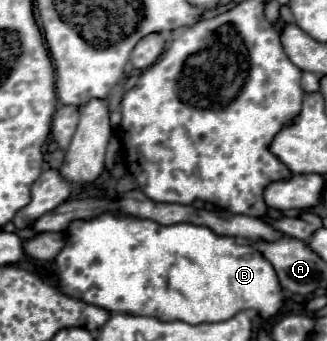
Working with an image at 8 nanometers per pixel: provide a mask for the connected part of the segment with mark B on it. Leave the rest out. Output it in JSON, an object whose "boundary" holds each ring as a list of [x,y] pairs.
{"boundary":[[[106,212],[92,220],[76,220],[66,230],[66,236],[66,246],[54,262],[58,288],[72,298],[86,300],[110,312],[154,316],[164,322],[186,320],[188,324],[200,324],[222,322],[242,310],[256,310],[262,320],[270,320],[286,300],[274,266],[254,244],[240,244],[236,238],[218,236],[206,226],[186,222],[162,226],[152,220]]]}

